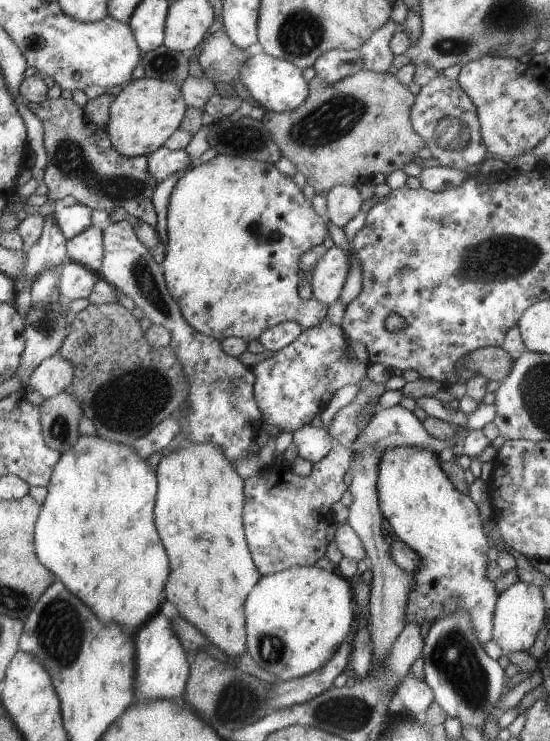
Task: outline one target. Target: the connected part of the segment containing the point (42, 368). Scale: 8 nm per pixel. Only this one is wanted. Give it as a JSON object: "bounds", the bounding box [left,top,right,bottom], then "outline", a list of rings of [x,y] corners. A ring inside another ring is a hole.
{"bounds":[29,353,74,399],"outline":[[[58,353],[45,358],[32,372],[29,385],[44,399],[60,394],[73,384],[74,365]]]}

